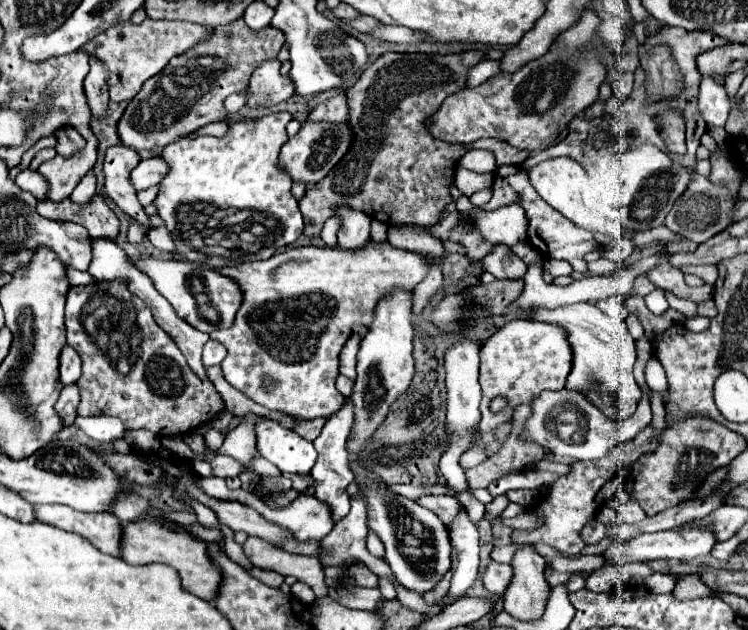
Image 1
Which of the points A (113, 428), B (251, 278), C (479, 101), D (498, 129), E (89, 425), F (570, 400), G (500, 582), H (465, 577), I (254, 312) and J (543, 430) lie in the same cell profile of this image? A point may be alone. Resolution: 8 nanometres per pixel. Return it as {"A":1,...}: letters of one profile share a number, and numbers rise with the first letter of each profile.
{"A":1,"B":2,"C":3,"D":3,"E":1,"F":4,"G":5,"H":6,"I":2,"J":4}

